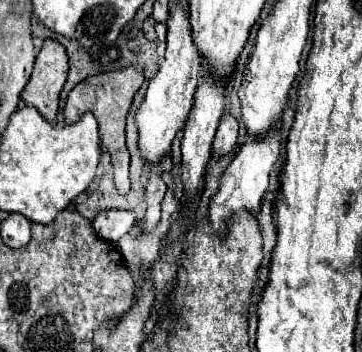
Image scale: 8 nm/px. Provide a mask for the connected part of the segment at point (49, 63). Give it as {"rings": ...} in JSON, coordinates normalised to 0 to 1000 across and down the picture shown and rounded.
{"rings":[[[130,111],[97,168],[97,196],[58,281],[97,304],[130,344],[152,344],[163,310],[163,270],[185,224],[185,156],[163,116]]]}

